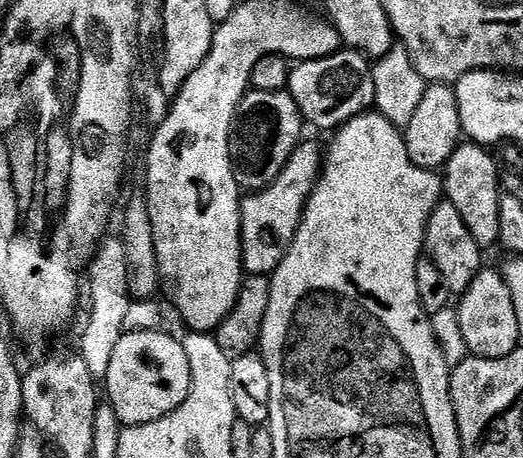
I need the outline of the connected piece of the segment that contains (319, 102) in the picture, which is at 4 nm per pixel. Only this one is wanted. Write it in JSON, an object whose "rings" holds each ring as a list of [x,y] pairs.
{"rings":[[[340,48],[335,54],[324,58],[308,58],[292,65],[289,70],[289,93],[297,104],[300,114],[308,123],[319,130],[338,131],[339,127],[353,120],[359,114],[368,113],[375,105],[374,72],[372,63],[360,51]]]}

